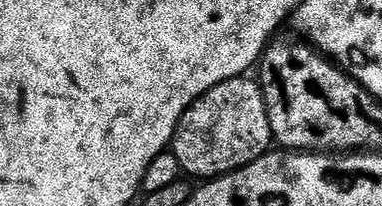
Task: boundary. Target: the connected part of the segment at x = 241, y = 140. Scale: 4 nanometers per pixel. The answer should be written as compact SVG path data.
M251 75L229 79L196 99L179 120L173 138L173 152L180 170L188 178L203 177L199 179L235 173L262 157L272 145L263 86Z

